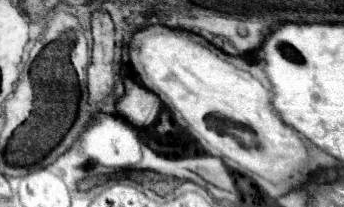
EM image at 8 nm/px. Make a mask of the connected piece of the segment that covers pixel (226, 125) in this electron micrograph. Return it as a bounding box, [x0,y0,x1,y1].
[130,26,308,184]

